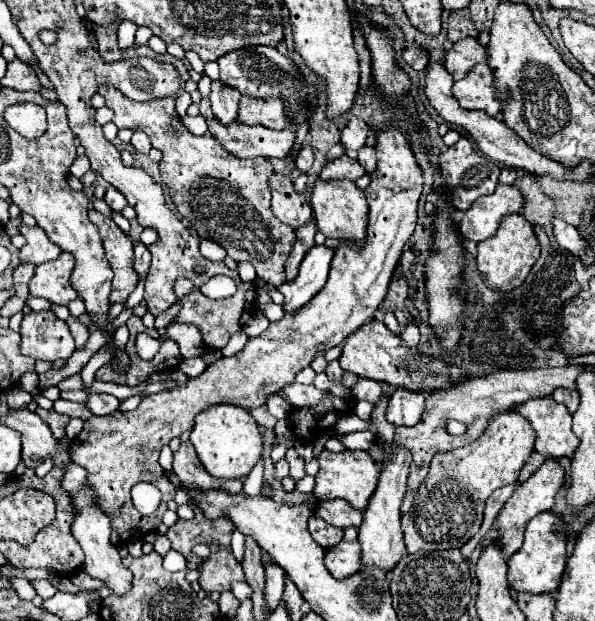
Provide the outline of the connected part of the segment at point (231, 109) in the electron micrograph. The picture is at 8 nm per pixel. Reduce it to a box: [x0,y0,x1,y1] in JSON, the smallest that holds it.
[211,80,241,124]

